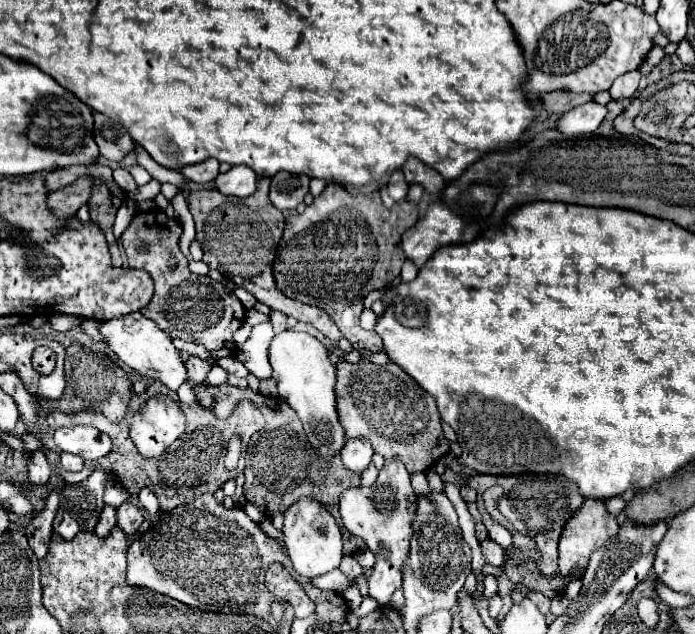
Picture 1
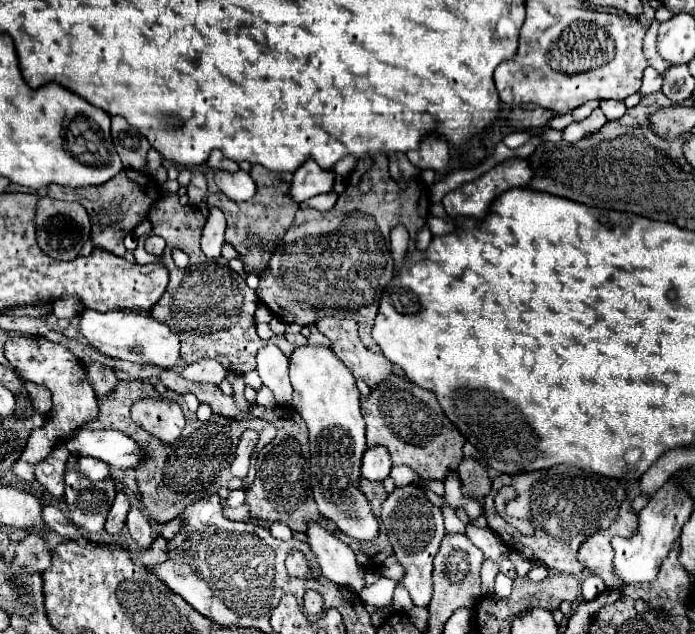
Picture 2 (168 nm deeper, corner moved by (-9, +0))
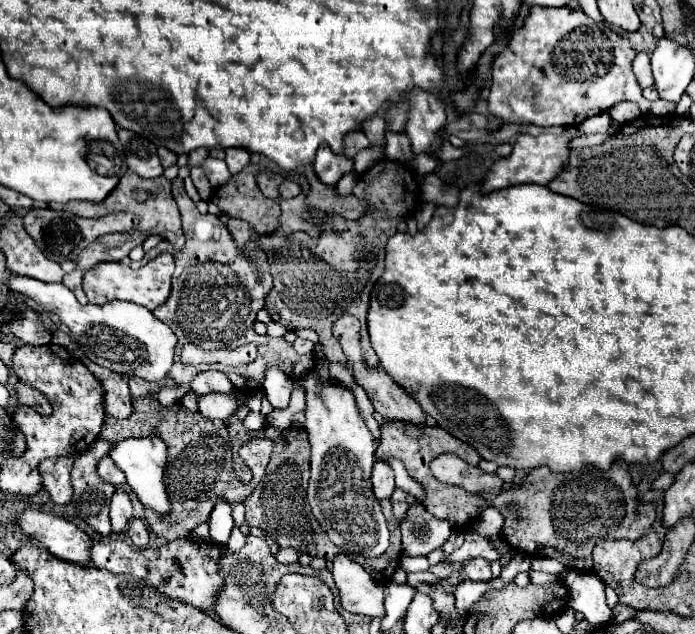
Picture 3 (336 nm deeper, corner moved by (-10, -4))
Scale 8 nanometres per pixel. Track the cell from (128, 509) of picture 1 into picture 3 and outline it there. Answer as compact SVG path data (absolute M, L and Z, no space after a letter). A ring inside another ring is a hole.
M132 519L132 521L130 521L128 535L130 535L130 539L132 539L132 543L134 543L136 547L146 547L146 545L148 545L150 531L148 531L148 527L144 525L142 519Z

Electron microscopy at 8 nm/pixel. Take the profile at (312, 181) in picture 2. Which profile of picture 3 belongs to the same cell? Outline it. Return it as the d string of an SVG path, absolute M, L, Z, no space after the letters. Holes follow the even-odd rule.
M320 145L314 159L314 173L324 185L336 185L344 173L350 173L354 163L344 155L334 155L328 145Z

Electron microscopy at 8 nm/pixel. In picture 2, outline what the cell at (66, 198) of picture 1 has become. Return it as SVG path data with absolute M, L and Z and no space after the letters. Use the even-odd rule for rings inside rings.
M41 197L35 211L35 225L37 225L37 245L45 255L55 257L59 261L75 259L85 241L89 239L89 215L81 203L53 201L49 197Z

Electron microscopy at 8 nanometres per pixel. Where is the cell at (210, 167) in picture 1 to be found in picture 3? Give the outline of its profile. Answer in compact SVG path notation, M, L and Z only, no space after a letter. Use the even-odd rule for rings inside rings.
M242 147L226 149L226 165L232 175L240 173L248 163L250 163L250 153L246 149L242 149Z

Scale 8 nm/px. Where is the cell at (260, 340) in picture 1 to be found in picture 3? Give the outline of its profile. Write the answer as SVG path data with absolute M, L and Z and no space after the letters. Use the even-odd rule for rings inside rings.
M266 367L264 373L264 393L268 397L268 401L272 403L272 407L288 407L288 399L290 393L294 389L294 381L288 379L288 375L284 375L284 371L280 371L278 367Z

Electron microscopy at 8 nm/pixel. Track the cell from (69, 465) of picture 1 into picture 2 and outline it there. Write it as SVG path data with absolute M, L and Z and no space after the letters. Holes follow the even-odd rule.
M83 457L77 461L79 463L79 469L83 471L83 475L91 481L101 481L101 479L107 479L111 477L111 469L107 463L101 463L99 459L95 457Z

